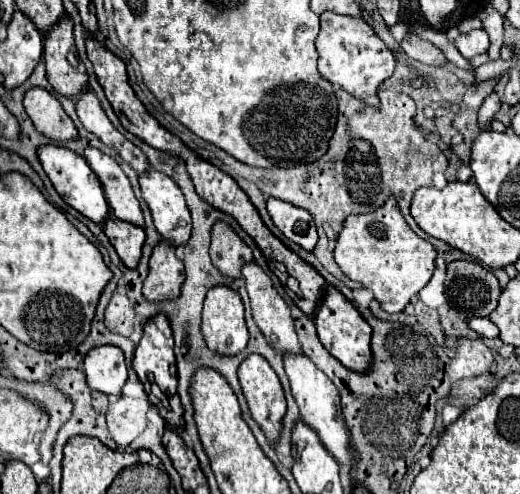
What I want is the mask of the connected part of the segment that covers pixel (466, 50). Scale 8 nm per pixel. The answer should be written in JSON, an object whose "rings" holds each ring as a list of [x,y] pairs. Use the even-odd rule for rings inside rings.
{"rings":[[[470,30],[468,34],[460,34],[454,40],[454,46],[464,58],[474,58],[476,54],[488,50],[488,34],[484,30]]]}

